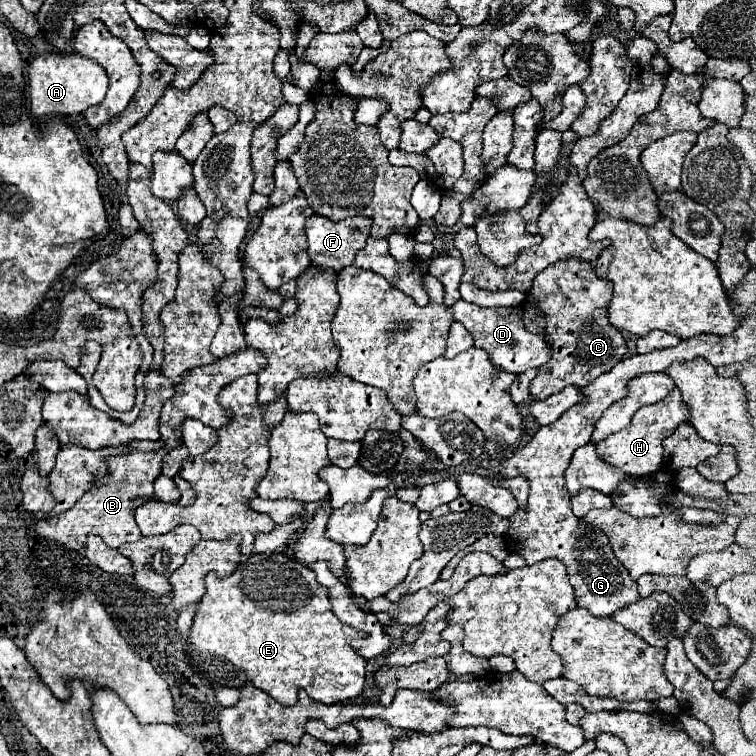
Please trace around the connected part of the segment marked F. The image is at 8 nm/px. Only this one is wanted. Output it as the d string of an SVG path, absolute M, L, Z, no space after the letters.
M313 213L307 223L305 223L305 231L307 231L307 245L309 245L309 257L311 263L317 265L319 269L333 269L333 271L341 271L343 267L353 265L355 261L355 253L359 249L365 247L365 241L369 237L371 231L371 219L369 217L349 217L343 221L331 221L323 215Z

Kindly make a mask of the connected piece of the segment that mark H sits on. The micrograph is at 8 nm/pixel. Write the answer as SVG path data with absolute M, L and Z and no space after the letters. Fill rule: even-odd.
M673 389L659 403L641 407L633 415L629 427L621 429L621 431L609 435L607 439L603 439L601 443L597 443L597 455L601 459L605 459L607 463L611 463L613 467L617 467L623 473L633 475L633 477L643 477L643 475L657 473L661 469L661 463L663 463L663 445L661 445L661 441L665 437L669 437L669 433L673 433L681 423L687 423L689 419L691 419L691 413L687 409L687 403L681 399L681 391Z

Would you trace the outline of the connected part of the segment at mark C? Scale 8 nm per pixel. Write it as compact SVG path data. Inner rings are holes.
M569 257L549 265L535 277L527 299L529 297L547 317L545 329L555 351L553 357L539 367L537 377L531 381L531 395L535 399L555 395L567 385L585 387L625 357L625 339L621 331L609 323L607 315L607 307L613 297L613 283L599 279L593 263Z

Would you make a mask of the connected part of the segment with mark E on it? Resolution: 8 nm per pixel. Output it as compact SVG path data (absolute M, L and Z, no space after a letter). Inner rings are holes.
M255 553L225 579L219 579L215 573L205 575L205 595L197 607L189 633L189 655L191 665L197 671L203 671L209 681L219 685L241 687L245 681L251 681L257 689L265 691L281 705L295 705L297 691L303 687L309 697L329 705L359 697L365 689L367 661L351 647L351 641L357 637L365 637L365 633L335 617L329 601L329 589L317 583L311 569L287 555Z

